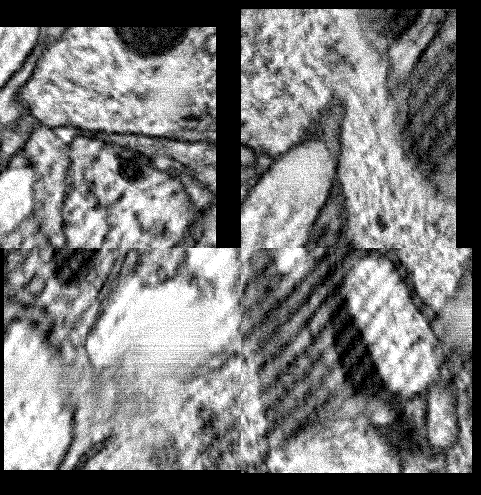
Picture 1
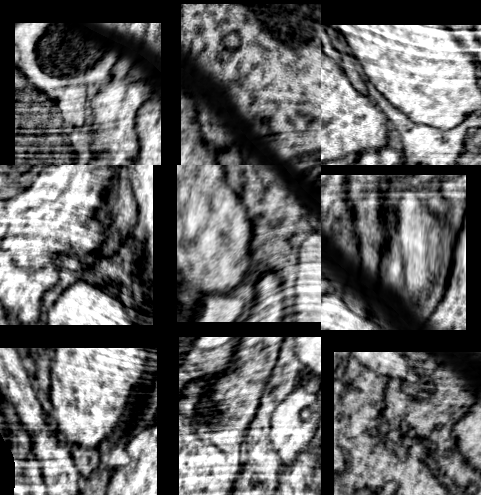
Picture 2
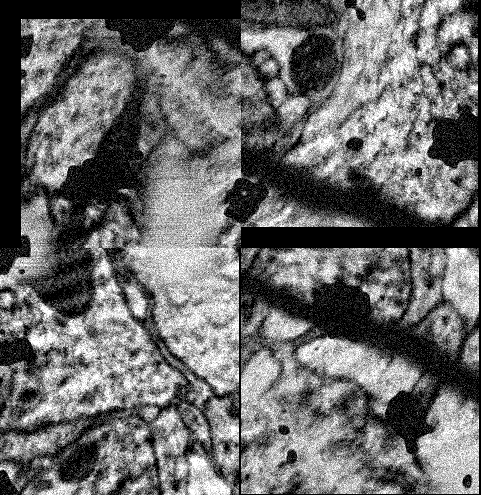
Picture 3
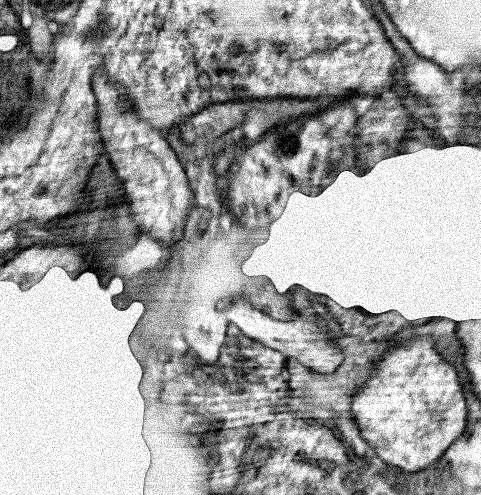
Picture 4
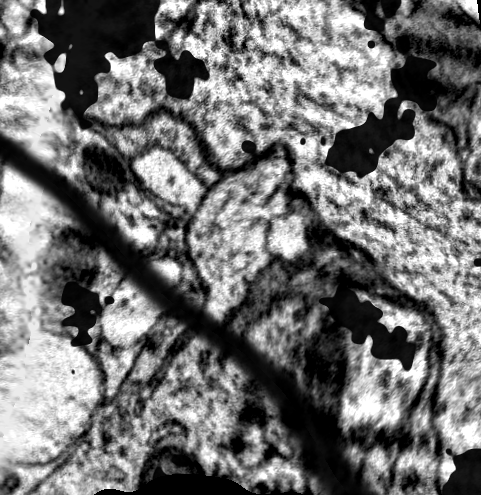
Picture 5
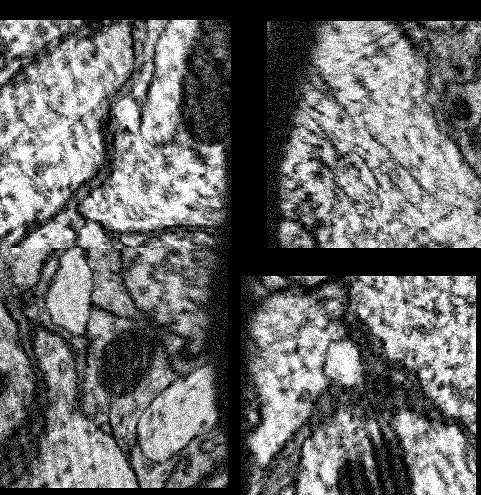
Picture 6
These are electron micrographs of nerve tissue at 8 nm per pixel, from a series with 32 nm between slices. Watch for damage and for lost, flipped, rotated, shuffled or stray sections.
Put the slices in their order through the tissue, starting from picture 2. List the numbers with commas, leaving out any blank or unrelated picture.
2, 4, 1, 3, 5, 6

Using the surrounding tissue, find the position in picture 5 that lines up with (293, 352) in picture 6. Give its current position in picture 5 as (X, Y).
(231, 238)

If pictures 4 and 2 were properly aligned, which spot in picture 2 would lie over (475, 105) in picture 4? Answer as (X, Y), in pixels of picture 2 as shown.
(474, 154)

